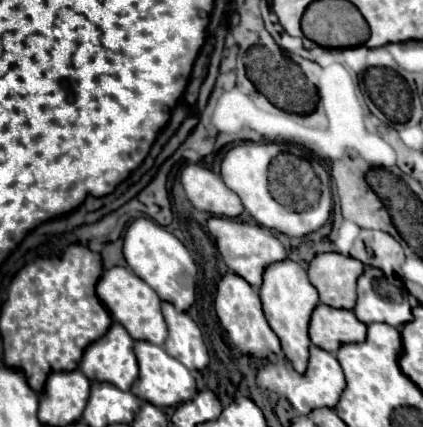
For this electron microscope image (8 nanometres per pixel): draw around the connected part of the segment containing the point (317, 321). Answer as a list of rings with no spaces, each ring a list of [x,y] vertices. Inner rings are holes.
[[[319,304],[311,316],[309,336],[315,346],[327,352],[337,352],[343,344],[363,342],[367,336],[367,326],[357,320],[351,310]]]

